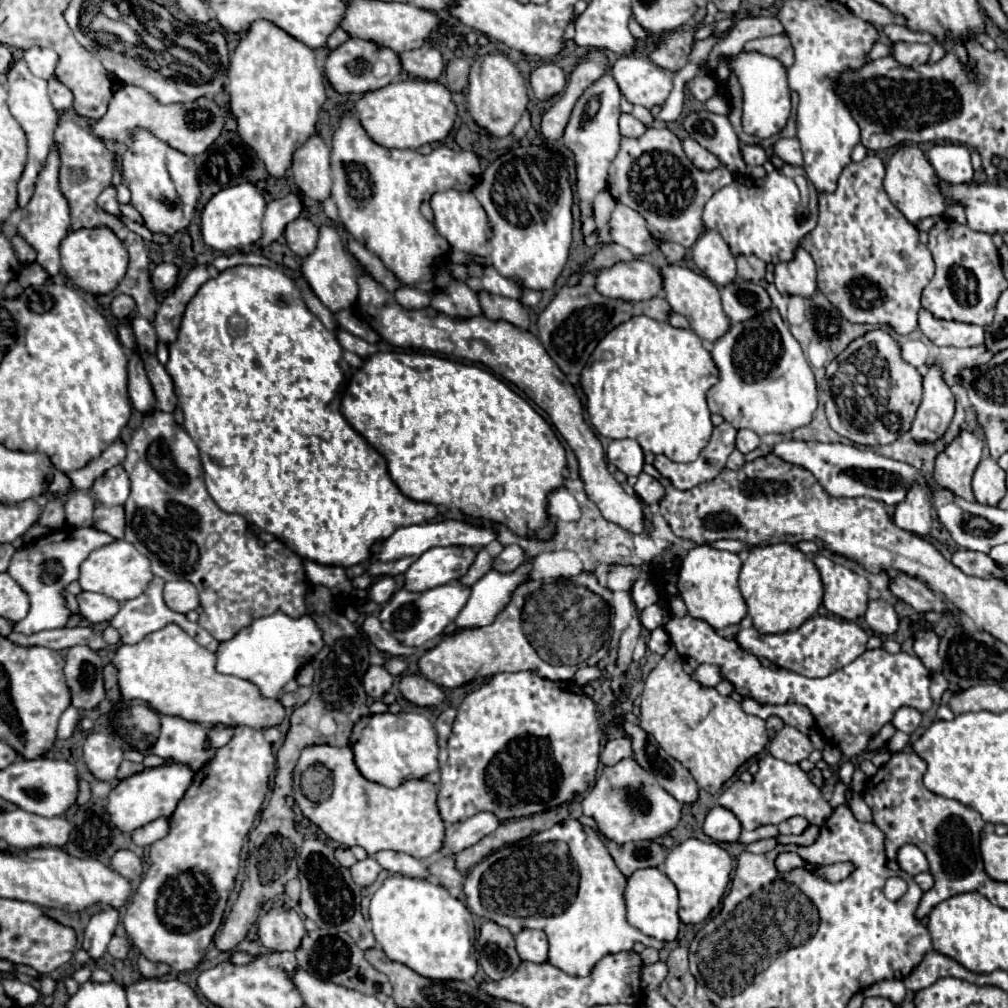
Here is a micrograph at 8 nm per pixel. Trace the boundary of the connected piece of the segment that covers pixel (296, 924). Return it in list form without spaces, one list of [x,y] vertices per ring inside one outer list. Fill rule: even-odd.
[[[271,908],[259,920],[259,938],[273,952],[295,952],[303,936],[305,926],[295,910]]]

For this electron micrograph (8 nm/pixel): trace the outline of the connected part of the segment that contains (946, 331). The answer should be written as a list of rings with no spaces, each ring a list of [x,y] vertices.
[[[927,310],[919,312],[919,330],[937,346],[979,346],[985,342],[985,330],[965,322],[945,322],[933,318]]]

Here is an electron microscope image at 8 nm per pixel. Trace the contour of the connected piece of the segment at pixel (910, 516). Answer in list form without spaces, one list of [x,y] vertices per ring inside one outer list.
[[[913,486],[907,492],[905,502],[901,502],[893,516],[895,524],[911,534],[929,536],[931,532],[931,496],[927,490]]]

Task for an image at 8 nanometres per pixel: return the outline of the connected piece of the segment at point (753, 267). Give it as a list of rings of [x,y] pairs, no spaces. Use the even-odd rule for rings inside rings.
[[[737,256],[737,274],[749,282],[761,282],[765,278],[765,262],[757,256]]]

